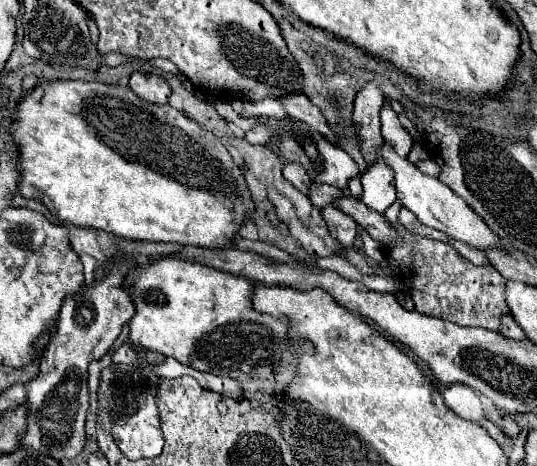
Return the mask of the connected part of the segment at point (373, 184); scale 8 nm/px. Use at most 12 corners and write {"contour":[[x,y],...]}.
{"contour":[[375,162],[361,176],[363,202],[383,214],[397,200],[391,168]]}

